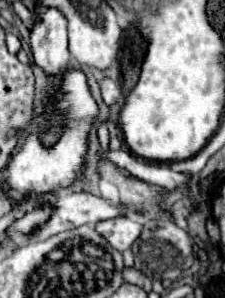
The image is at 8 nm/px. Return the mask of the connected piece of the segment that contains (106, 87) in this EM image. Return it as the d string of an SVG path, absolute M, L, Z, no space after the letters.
M104 77L104 79L100 79L100 81L98 81L98 85L100 85L102 99L104 99L104 103L106 103L106 105L112 105L112 103L120 101L122 93L120 93L120 87L118 87L118 83L116 83L116 81L112 81L110 77Z

